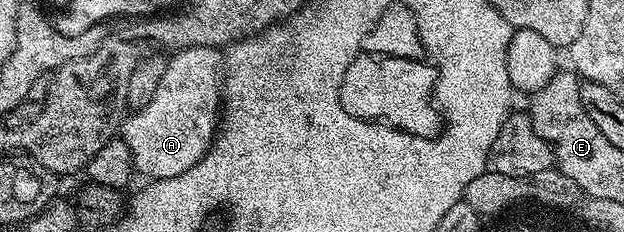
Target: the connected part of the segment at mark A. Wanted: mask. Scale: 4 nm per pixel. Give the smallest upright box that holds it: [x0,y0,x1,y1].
[120,45,223,181]

